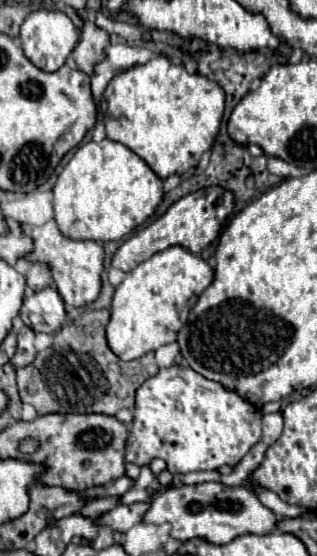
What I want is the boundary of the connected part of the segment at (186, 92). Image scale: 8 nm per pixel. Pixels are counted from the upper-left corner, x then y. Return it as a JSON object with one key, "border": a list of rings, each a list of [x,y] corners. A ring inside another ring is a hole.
{"border":[[[156,56],[146,64],[118,72],[104,90],[100,110],[104,114],[106,136],[136,152],[160,178],[172,174],[188,174],[198,166],[198,160],[210,150],[224,112],[224,90],[202,74],[188,74],[182,64],[172,64],[166,56]]]}

